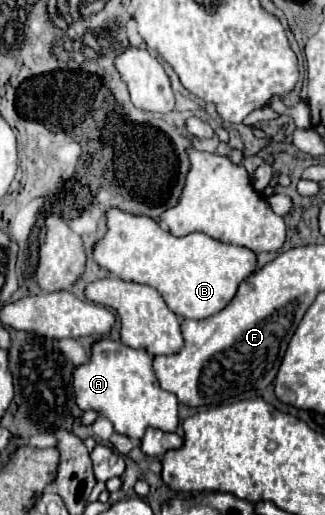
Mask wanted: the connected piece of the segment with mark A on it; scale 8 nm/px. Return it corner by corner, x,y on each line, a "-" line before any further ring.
110,338
94,342
88,362
74,368
74,394
82,412
94,410
100,418
112,422
114,432
134,442
142,440
146,428
174,432
178,426
178,400
158,386
152,372
152,356
146,350
134,350

